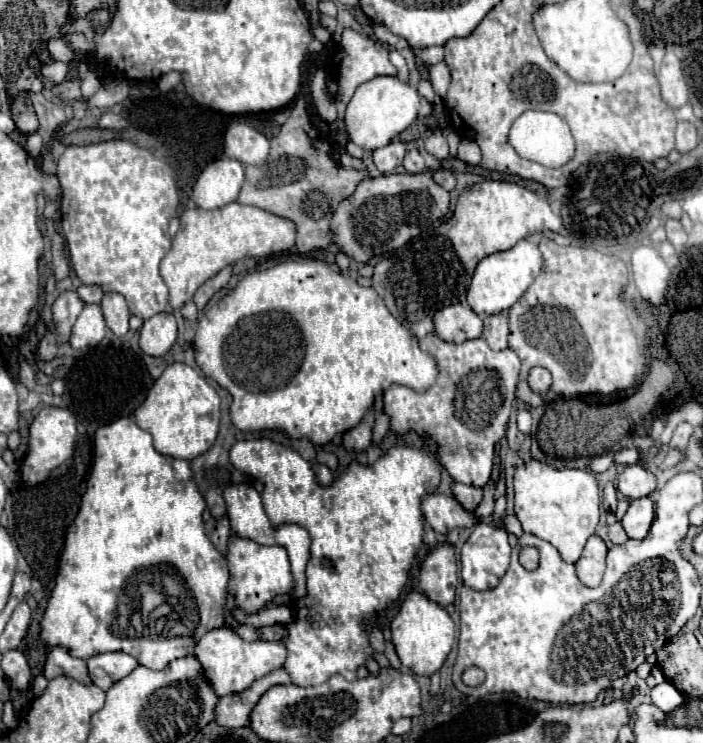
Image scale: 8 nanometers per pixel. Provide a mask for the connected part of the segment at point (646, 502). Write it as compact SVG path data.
M649 497L633 499L625 517L621 519L623 529L631 539L643 539L649 533L649 527L655 517L655 505Z

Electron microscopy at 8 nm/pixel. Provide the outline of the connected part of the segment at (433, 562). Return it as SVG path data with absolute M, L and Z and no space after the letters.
M437 545L423 561L419 589L437 605L447 607L455 601L457 561L451 545Z

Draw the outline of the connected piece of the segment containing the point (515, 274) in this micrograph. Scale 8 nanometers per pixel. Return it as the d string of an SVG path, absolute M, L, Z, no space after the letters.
M521 239L513 249L487 255L483 261L479 261L479 265L473 273L469 291L467 291L467 303L481 317L501 313L501 311L509 309L515 301L521 299L521 295L527 291L527 287L533 283L533 279L539 275L539 271L541 271L539 247L527 239Z

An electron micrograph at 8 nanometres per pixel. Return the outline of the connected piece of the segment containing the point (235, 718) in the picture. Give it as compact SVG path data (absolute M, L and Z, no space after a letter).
M275 669L269 675L255 681L249 689L233 695L219 697L215 705L215 723L223 727L247 727L251 709L255 707L255 701L273 685L289 685L291 677L285 669Z

